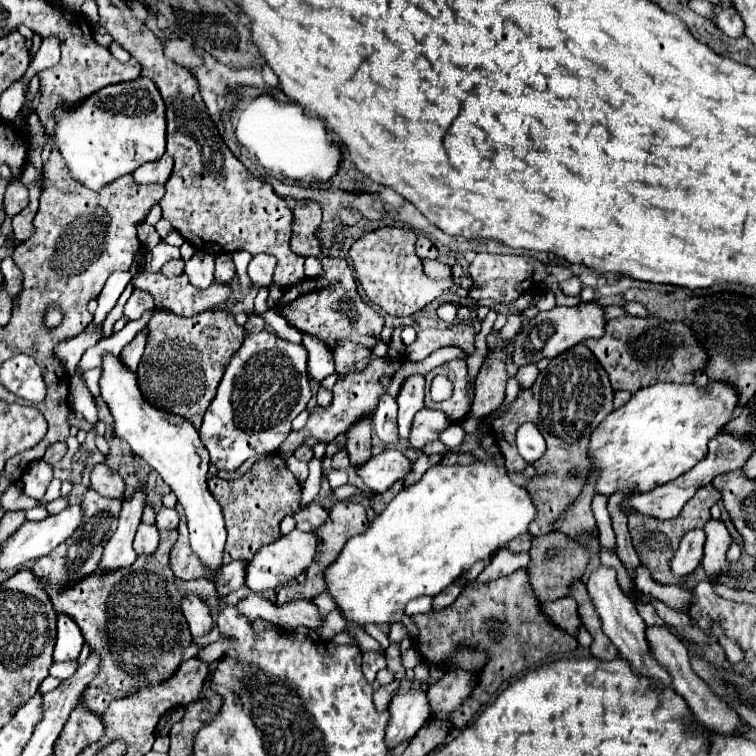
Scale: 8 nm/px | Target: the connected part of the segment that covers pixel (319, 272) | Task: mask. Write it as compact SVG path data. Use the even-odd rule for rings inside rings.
M307 257L304 263L304 272L307 278L317 278L323 275L323 268L317 258Z

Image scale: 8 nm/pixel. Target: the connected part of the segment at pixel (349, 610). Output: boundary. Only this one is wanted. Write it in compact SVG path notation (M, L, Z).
M489 461L451 467L435 465L421 477L421 481L395 495L385 511L373 519L365 533L355 535L345 543L339 557L325 569L327 593L343 617L361 629L369 623L391 625L403 619L409 599L421 595L435 597L475 561L487 559L495 549L505 547L505 543L517 535L523 535L533 519L535 505L531 503L529 493L509 479L503 465Z

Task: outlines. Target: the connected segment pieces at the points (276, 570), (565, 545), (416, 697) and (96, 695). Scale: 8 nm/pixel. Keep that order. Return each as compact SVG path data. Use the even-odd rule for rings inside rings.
M293 529L291 533L283 535L271 545L263 545L263 549L259 549L259 553L255 553L255 557L247 563L247 587L255 593L263 593L263 591L287 585L297 575L307 571L307 567L315 557L315 551L317 551L315 533L301 533L299 529Z
M549 533L543 537L533 537L533 545L529 549L529 555L531 555L531 561L527 565L529 583L531 583L531 589L535 591L535 599L539 603L547 603L547 601L555 601L555 599L565 597L569 593L575 577L583 577L585 567L589 563L589 551L579 547L577 543L571 543L567 539L567 535L563 535L563 533ZM549 547L555 547L559 551L553 559L545 557L545 551Z
M415 683L407 693L395 695L389 703L391 721L387 725L385 743L389 749L411 739L431 717L431 705L427 701L427 687Z
M181 525L179 539L177 538L177 529L161 530L155 555L139 557L127 569L119 569L107 575L95 573L75 583L71 589L51 589L49 593L55 609L71 615L81 627L83 637L91 645L91 649L101 653L101 669L83 693L83 701L87 701L89 709L95 715L101 715L113 699L125 697L139 687L157 685L177 671L183 661L183 651L191 645L191 633L181 613L181 597L187 591L197 593L207 605L219 605L215 585L213 581L209 581L211 571L189 547L183 547Z

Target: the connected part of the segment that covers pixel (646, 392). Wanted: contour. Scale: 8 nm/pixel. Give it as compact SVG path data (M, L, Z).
M655 383L643 387L631 395L631 399L607 415L607 421L599 425L589 439L587 457L591 459L591 469L587 477L595 471L597 483L595 493L611 497L613 493L647 493L667 481L677 479L679 475L687 473L695 463L699 463L707 455L707 443L719 435L721 427L733 419L737 413L737 391L727 383L709 383L705 389L691 385L677 385L677 383Z

